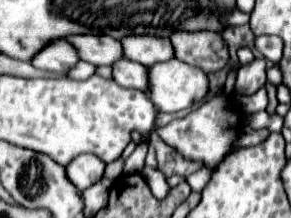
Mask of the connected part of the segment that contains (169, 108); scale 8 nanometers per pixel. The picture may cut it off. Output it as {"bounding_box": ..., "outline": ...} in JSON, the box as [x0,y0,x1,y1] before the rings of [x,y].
{"bounding_box":[150,60,210,112],"outline":[[[180,60],[150,68],[150,100],[160,112],[180,112],[202,102],[210,90],[208,76]]]}

